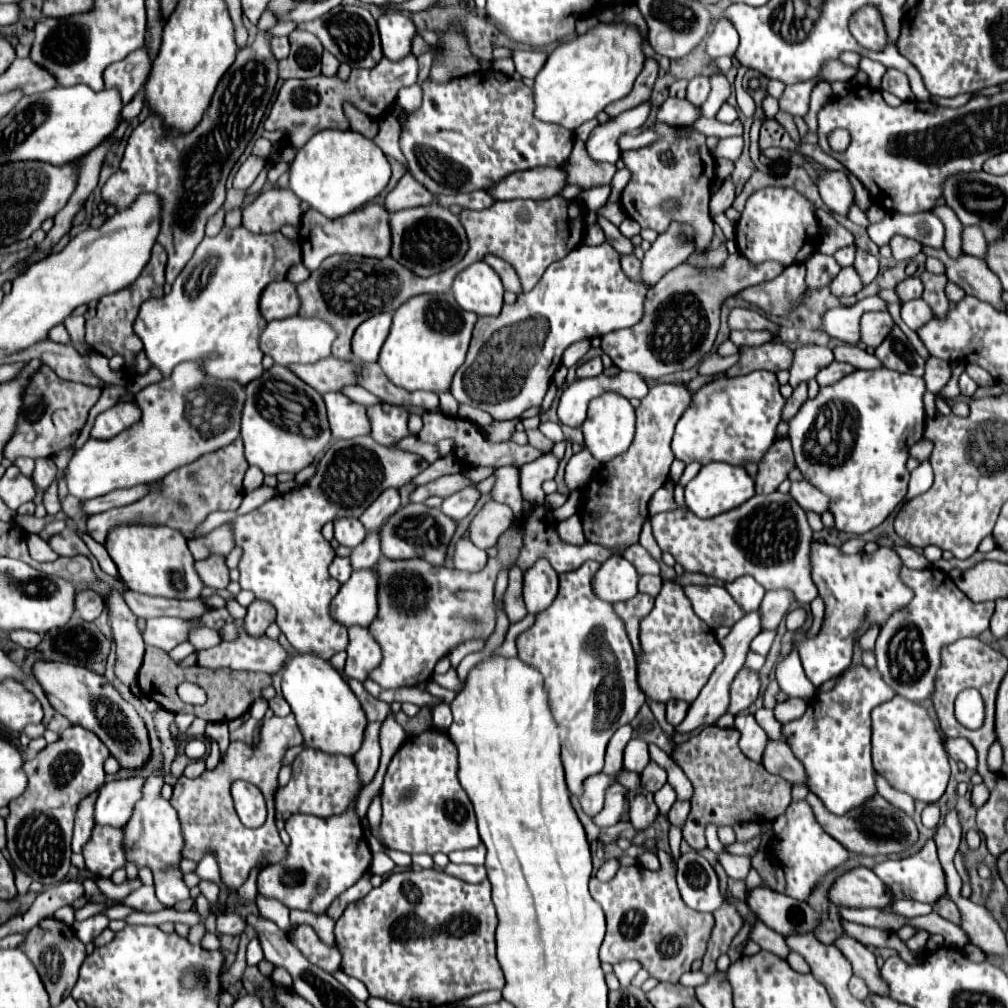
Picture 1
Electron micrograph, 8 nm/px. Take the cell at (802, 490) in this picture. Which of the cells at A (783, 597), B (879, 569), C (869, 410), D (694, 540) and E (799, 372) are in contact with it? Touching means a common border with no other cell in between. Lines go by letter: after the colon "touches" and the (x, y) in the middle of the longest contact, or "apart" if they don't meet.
A: apart
B: apart
C: touches (820, 490)
D: touches (797, 502)
E: apart

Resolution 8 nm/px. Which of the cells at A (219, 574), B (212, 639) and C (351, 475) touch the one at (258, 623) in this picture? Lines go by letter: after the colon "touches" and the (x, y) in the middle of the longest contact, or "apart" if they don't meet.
A: apart
B: apart
C: touches (272, 606)

